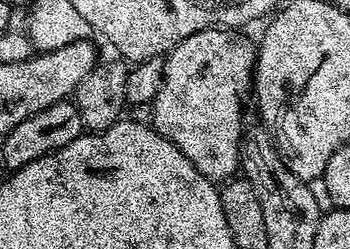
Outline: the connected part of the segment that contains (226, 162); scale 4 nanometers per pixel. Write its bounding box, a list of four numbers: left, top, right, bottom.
[153,27,257,185]

